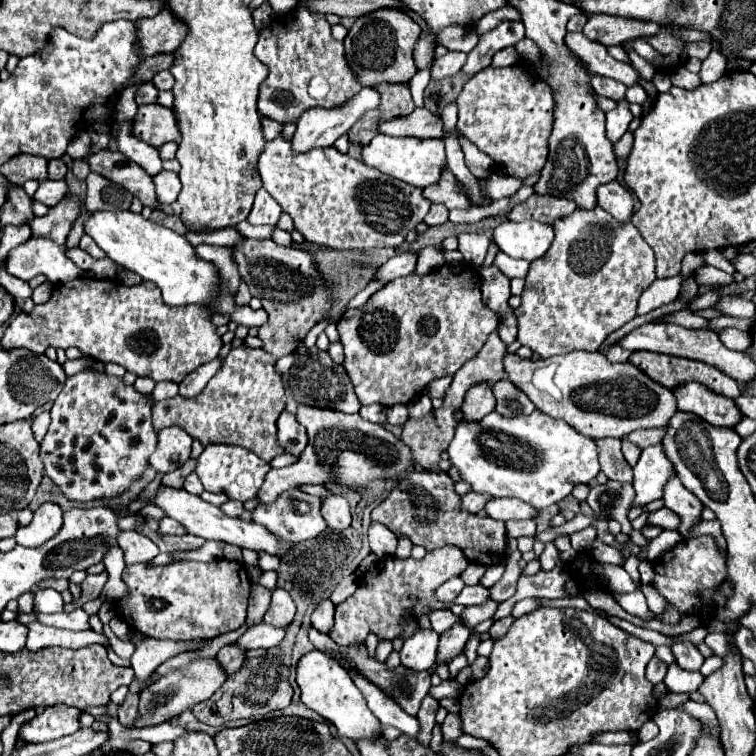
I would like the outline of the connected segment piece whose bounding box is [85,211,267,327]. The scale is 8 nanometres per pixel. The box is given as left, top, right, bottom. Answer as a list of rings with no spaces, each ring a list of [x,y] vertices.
[[[95,211],[93,217],[85,223],[85,233],[89,233],[107,253],[107,257],[113,259],[119,267],[135,271],[145,281],[155,283],[163,293],[163,301],[171,307],[189,303],[205,305],[213,313],[229,315],[231,321],[243,327],[261,327],[267,321],[267,313],[263,309],[253,311],[249,305],[237,305],[235,293],[225,287],[219,269],[215,269],[213,263],[197,257],[195,247],[185,239],[185,235],[153,223],[133,211]]]

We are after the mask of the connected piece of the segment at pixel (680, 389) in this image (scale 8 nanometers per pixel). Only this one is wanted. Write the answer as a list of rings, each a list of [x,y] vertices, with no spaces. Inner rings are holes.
[[[677,385],[677,389],[673,389],[673,395],[677,399],[679,411],[695,413],[717,427],[735,427],[735,423],[743,417],[733,405],[733,399],[717,397],[717,393],[709,393],[705,385]]]

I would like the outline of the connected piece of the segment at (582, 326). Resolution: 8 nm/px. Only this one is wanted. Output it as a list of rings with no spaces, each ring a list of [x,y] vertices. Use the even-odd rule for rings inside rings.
[[[595,207],[595,209],[589,209],[589,211],[583,211],[583,209],[577,209],[575,213],[563,217],[563,219],[557,219],[553,223],[553,229],[555,229],[555,241],[553,245],[549,247],[549,253],[545,253],[545,257],[539,257],[537,261],[531,263],[529,267],[529,273],[525,277],[525,289],[521,293],[521,305],[513,311],[515,317],[517,317],[517,341],[529,349],[533,349],[537,355],[541,355],[543,359],[545,357],[553,357],[553,355],[567,355],[571,351],[577,351],[577,349],[583,349],[583,351],[597,351],[599,345],[607,339],[607,335],[611,335],[613,331],[617,331],[619,327],[623,327],[625,323],[629,323],[633,317],[637,317],[637,299],[639,295],[657,279],[655,277],[655,253],[653,249],[645,243],[645,239],[641,237],[641,233],[635,229],[635,225],[627,223],[627,225],[619,225],[609,213],[605,213],[601,207]]]

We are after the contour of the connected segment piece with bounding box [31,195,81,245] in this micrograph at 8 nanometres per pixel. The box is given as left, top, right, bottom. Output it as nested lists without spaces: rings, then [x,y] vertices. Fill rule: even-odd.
[[[71,195],[69,199],[63,199],[61,203],[51,207],[51,211],[45,217],[33,219],[31,221],[33,237],[49,237],[53,239],[53,243],[63,245],[71,225],[79,217],[79,205],[81,205],[81,199]]]

